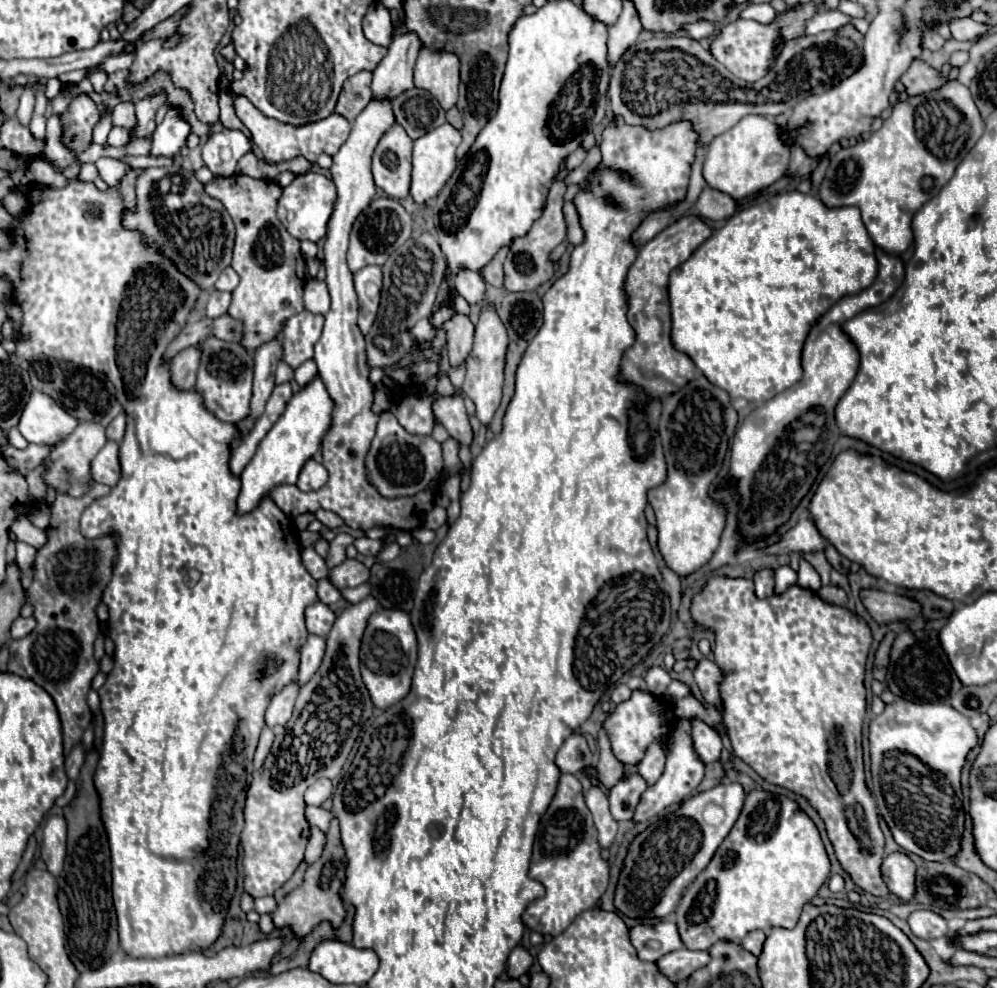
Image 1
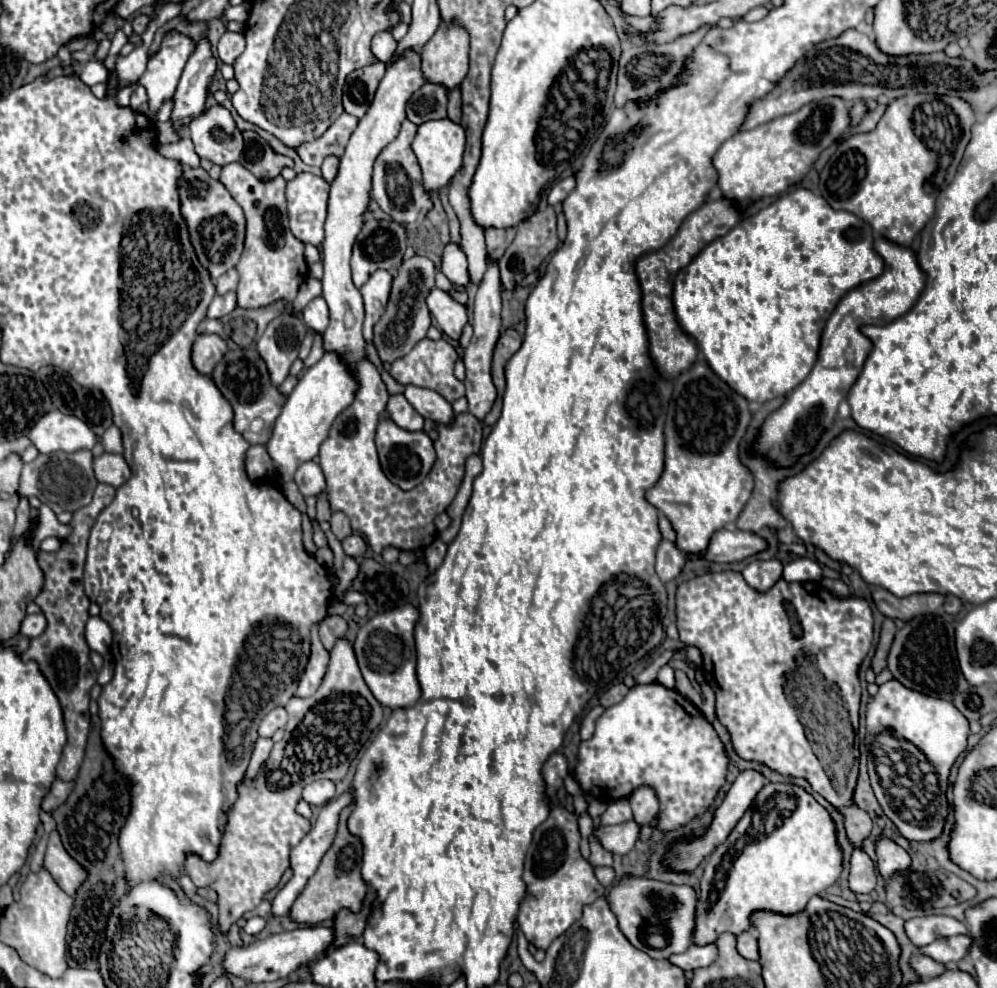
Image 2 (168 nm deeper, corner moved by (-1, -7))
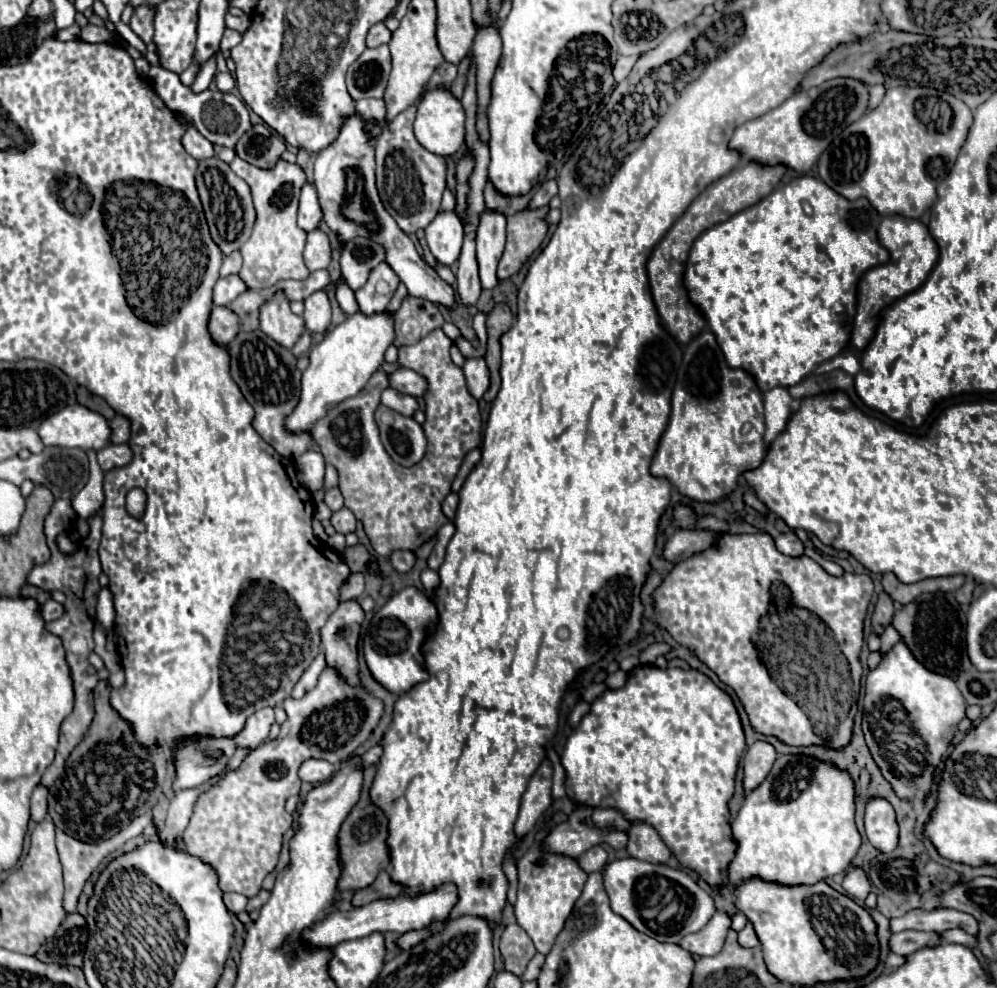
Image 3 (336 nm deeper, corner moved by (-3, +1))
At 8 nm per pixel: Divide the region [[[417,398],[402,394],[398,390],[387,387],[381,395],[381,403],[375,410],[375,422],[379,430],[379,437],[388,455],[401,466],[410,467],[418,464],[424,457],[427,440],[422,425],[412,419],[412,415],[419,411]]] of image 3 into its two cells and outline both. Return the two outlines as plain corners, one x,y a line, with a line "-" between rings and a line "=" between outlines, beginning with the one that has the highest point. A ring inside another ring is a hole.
387,387
381,395
381,403
387,408
391,408
394,412
404,414
404,416
412,417
412,415
419,411
419,404
417,398
409,396
409,394
402,394
398,390
=
382,403
375,410
375,422
382,445
392,460
405,467
414,466
422,460
427,440
421,424

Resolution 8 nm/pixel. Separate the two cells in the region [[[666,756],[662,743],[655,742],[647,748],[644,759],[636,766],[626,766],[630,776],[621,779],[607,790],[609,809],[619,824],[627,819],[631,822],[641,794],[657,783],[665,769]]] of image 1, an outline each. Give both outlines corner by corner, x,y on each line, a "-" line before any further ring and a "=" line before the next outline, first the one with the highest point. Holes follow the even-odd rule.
655,742
647,748
644,759
636,765
637,773
648,784
648,788
661,778
665,769
666,756
667,754
662,749
662,743
=
626,766
625,769
631,772
630,776
607,790
611,815
619,824
623,824
625,819
631,822
641,794
648,788
648,784
637,773
636,766

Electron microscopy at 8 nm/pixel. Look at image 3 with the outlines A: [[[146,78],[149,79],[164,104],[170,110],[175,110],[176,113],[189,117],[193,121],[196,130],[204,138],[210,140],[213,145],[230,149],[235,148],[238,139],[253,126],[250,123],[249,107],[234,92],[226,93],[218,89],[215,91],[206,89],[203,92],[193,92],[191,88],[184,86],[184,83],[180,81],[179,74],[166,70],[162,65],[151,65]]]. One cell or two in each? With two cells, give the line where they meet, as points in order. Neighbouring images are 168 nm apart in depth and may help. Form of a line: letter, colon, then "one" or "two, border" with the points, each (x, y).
A: one

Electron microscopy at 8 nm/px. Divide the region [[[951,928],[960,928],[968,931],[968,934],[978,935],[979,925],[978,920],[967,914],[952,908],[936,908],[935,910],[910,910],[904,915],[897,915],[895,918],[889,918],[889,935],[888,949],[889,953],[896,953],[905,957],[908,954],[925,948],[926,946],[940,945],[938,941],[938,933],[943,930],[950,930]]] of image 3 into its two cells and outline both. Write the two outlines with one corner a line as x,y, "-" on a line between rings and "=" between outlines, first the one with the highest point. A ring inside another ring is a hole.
936,908
935,910
910,910
904,915
889,918
890,933
903,932
903,930
917,930
921,932
936,932
960,928
968,931
968,934
978,935
978,920
967,914
952,908
=
903,930
903,932
891,933
888,939
889,953
896,953
902,955
902,957
912,954
916,950
920,950
920,948
940,944
938,933
917,930

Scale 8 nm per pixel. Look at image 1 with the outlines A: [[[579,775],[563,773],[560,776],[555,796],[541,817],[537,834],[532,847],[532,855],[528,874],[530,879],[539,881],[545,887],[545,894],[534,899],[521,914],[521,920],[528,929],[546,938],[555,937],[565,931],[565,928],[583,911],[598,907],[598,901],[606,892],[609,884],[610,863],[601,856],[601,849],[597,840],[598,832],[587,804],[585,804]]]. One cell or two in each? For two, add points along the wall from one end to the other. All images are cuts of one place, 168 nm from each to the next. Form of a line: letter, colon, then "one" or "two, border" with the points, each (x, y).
A: one

